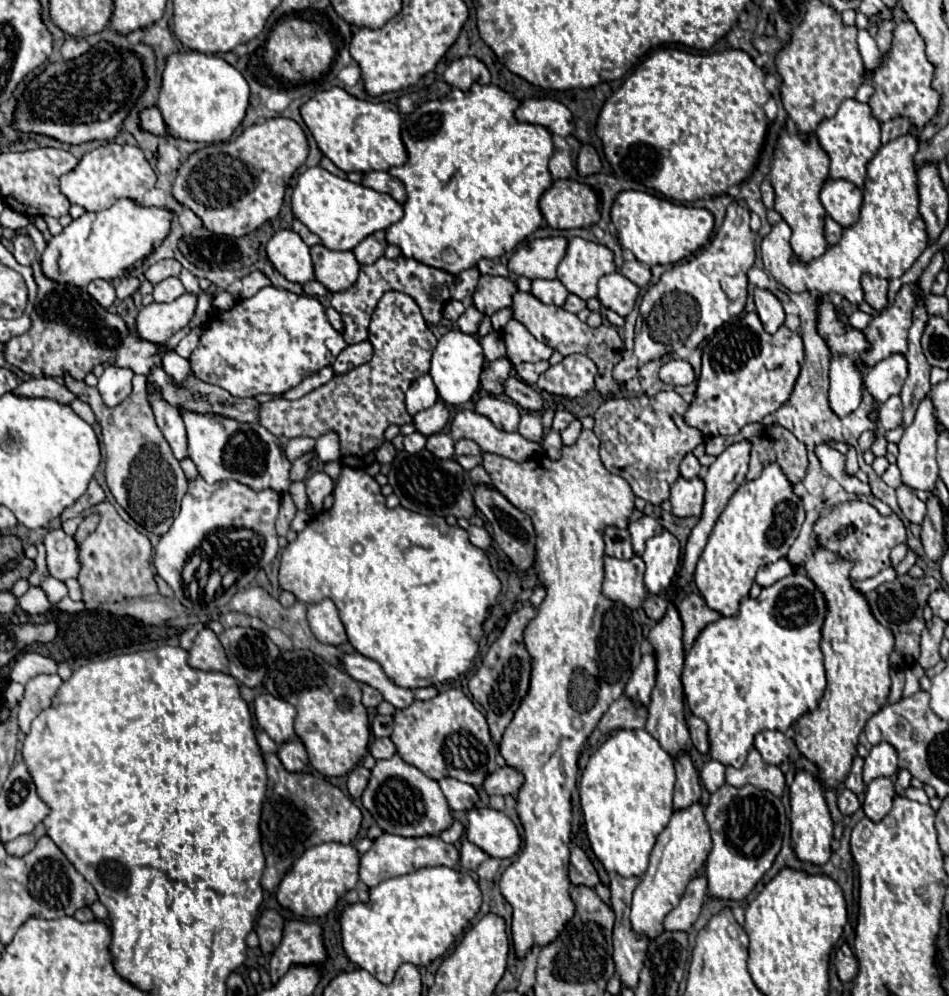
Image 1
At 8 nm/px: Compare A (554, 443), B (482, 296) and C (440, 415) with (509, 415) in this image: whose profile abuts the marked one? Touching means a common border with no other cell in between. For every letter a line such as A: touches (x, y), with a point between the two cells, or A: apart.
A: apart
B: apart
C: apart

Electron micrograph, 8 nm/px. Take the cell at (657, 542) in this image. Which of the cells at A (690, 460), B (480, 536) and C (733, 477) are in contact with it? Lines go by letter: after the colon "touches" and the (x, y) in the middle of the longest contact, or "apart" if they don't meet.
A: apart
B: apart
C: touches (680, 565)

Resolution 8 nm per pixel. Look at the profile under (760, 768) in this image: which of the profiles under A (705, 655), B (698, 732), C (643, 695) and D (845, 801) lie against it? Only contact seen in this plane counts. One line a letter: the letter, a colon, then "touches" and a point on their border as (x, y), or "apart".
A: touches (744, 762)
B: apart
C: apart
D: apart

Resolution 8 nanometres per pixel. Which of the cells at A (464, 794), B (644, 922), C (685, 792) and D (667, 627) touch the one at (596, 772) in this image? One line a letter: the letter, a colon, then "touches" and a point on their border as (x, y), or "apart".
A: apart
B: touches (654, 844)
C: touches (673, 785)
D: touches (659, 743)

